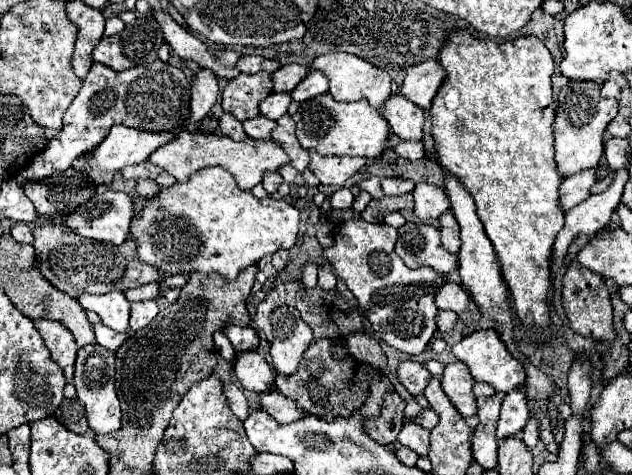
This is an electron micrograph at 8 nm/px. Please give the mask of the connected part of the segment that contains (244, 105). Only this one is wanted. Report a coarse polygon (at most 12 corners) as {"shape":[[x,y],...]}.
{"shape":[[267,71],[239,75],[223,91],[223,111],[245,121],[273,93]]}

